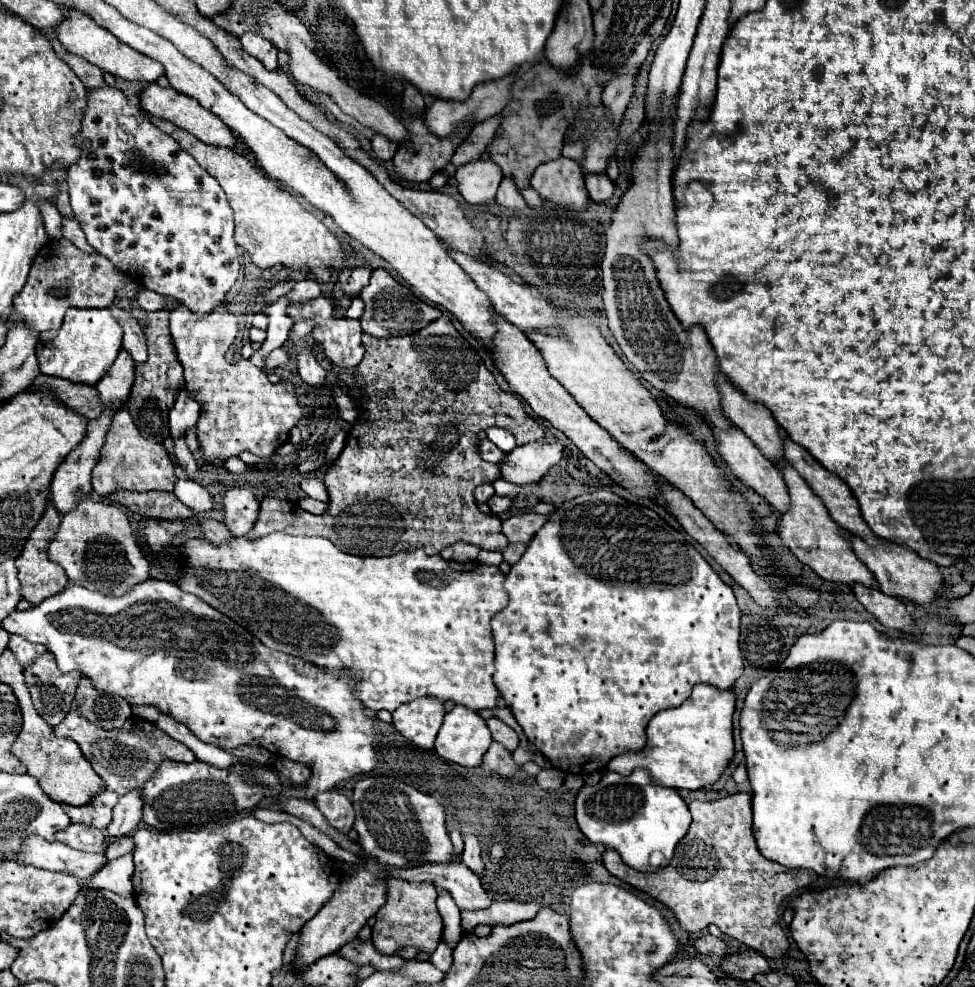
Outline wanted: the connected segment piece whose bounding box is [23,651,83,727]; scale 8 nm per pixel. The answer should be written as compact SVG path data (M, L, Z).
M47 651L39 659L35 659L35 663L29 665L23 673L25 683L31 685L29 691L37 713L49 725L59 725L59 721L63 721L63 717L71 709L75 687L83 675L77 671L63 675L57 669L55 657L51 657L51 653Z

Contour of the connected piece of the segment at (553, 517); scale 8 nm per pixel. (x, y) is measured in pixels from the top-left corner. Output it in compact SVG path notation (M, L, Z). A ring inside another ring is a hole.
M611 491L585 493L557 507L549 515L549 521L531 539L523 557L511 567L509 575L505 577L505 591L509 595L509 603L491 619L495 639L493 681L529 743L537 751L541 751L555 769L561 769L565 773L591 773L603 769L615 755L621 755L625 751L639 751L645 745L645 727L655 713L679 707L687 699L687 695L691 695L695 683L711 683L719 691L727 691L743 673L743 657L739 649L741 611L737 607L733 589L725 585L719 575L707 565L703 555L653 509L631 503Z

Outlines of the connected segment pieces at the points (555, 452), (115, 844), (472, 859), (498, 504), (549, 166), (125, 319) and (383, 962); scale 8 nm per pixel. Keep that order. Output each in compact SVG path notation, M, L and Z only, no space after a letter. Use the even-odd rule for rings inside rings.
M559 439L519 445L507 453L505 461L499 465L501 477L517 485L541 481L541 477L545 477L547 471L561 461L561 457L563 443Z
M131 837L113 839L113 841L107 845L105 851L107 851L107 857L109 857L109 859L117 859L117 857L133 851L133 839L131 839Z
M463 833L463 841L465 841L465 849L461 853L461 861L477 875L483 875L485 871L485 863L481 861L481 843L477 839L477 835L473 833Z
M493 495L489 499L489 509L493 515L501 515L505 511L509 511L509 507L513 505L513 501L509 497L499 497L499 495Z
M567 157L541 163L531 177L531 187L541 193L543 199L563 209L573 209L573 213L583 213L589 205L589 193L579 163Z
M115 301L107 309L111 311L111 315L123 327L123 333L125 333L125 337L123 337L123 349L127 349L127 353L131 353L135 363L145 361L147 359L147 345L145 345L145 335L143 335L141 325L131 317L131 313L127 313L119 305L115 305Z
M357 939L343 945L343 949L339 949L339 955L347 961L351 961L353 965L357 967L373 967L375 971L395 971L395 969L401 969L407 961L401 959L401 957L387 957L387 955L381 955L375 951L373 943L367 941L367 943L359 943Z

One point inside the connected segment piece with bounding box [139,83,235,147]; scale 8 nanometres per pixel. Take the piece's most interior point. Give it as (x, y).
(164, 102)

